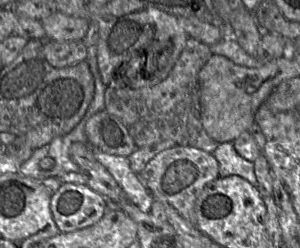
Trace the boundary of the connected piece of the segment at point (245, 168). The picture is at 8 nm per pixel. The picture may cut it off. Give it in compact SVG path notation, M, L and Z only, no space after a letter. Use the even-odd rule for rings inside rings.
M233 142L220 143L212 155L219 164L219 177L240 176L257 187L254 164L241 157L234 148Z

